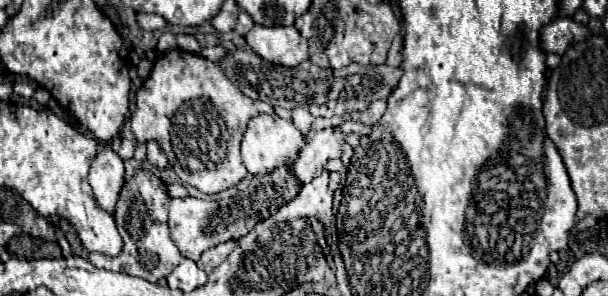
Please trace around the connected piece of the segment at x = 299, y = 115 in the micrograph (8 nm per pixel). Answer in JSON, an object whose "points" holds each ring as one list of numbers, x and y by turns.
{"points":[[293,109,293,123,303,135,307,135,313,123,313,115,309,115,309,111,305,109]]}

